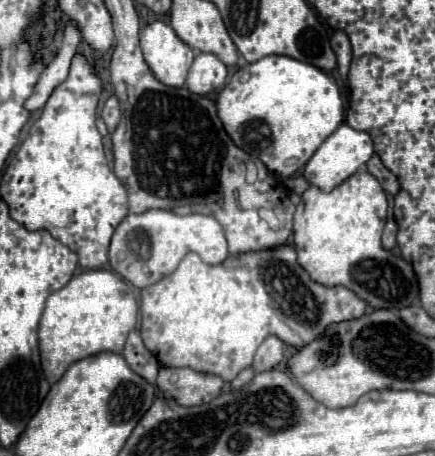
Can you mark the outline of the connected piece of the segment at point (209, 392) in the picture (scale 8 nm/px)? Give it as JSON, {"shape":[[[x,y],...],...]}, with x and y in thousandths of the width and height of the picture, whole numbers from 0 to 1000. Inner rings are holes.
{"shape":[[[370,803],[361,825],[370,860],[389,864],[416,890],[457,890],[503,868],[513,833],[490,820],[462,820],[439,807],[379,807]]]}

